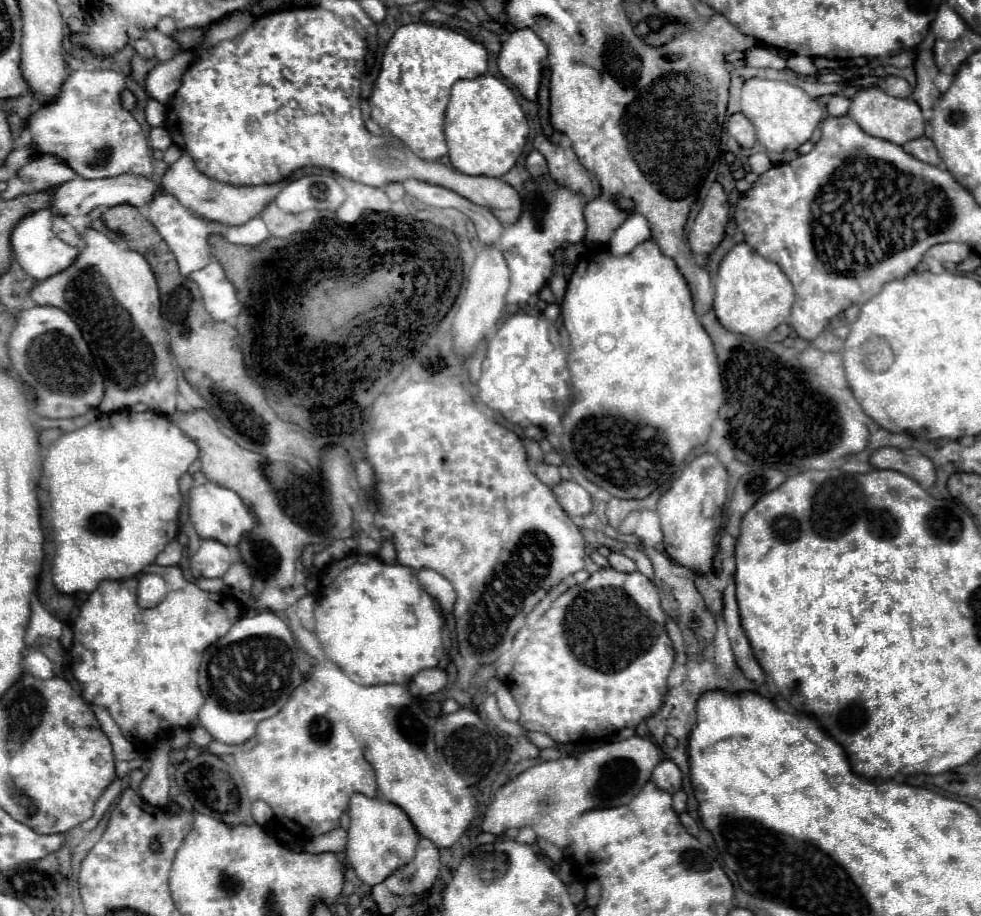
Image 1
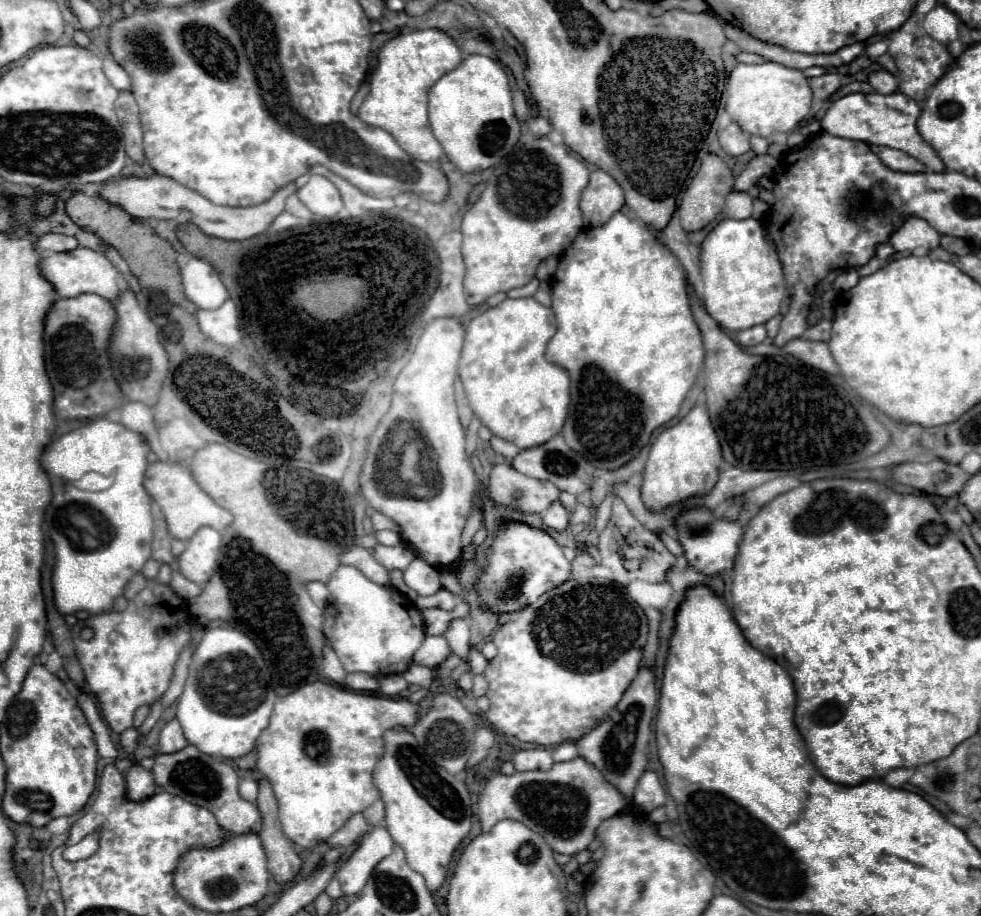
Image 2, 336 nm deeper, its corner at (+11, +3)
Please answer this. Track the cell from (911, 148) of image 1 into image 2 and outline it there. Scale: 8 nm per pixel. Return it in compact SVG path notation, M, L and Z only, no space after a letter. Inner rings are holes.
M870 146L872 152L882 160L884 166L896 170L896 172L924 172L926 166L922 162L918 162L916 158L908 156L902 150L894 150L894 148L886 148L886 146Z

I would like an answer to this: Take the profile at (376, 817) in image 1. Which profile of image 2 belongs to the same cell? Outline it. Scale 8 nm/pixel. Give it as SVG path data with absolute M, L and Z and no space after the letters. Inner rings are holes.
M374 826L370 832L366 832L360 838L354 854L336 872L342 892L348 896L358 894L368 882L368 876L372 874L374 866L382 858L386 858L392 850L394 850L394 840L386 828Z

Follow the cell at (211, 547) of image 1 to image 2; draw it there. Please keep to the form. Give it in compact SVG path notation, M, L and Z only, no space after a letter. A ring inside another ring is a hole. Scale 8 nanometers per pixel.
M200 528L188 540L186 550L178 558L180 572L188 580L192 580L196 584L208 582L212 572L214 572L214 568L216 568L220 546L222 546L222 536L220 536L218 530L214 530L214 528Z

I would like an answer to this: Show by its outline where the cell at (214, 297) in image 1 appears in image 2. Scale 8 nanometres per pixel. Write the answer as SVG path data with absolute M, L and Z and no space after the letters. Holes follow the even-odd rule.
M228 300L218 310L200 310L198 314L200 330L222 346L240 346L242 334L238 326L238 308L232 300Z

